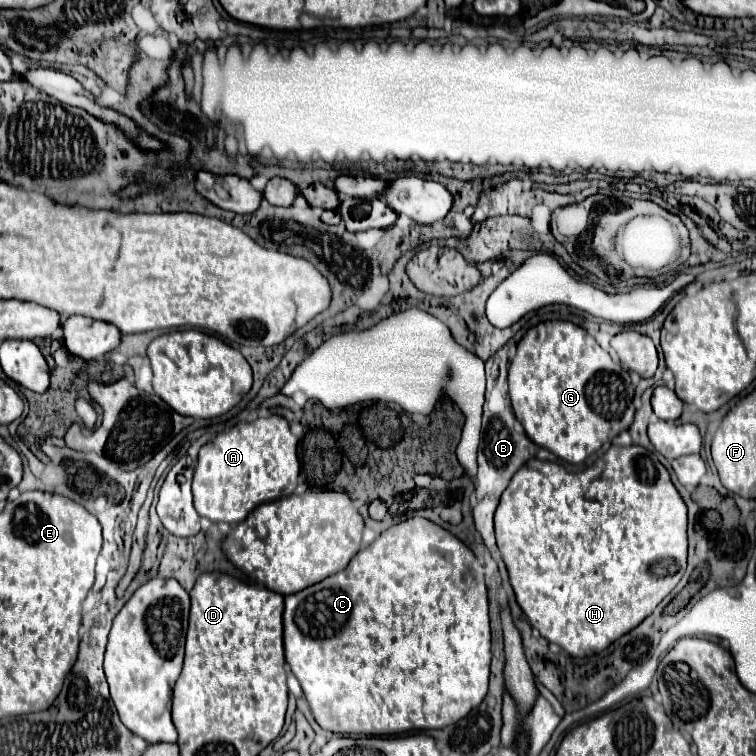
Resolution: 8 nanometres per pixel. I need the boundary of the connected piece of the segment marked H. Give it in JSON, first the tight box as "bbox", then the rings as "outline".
{"bbox":[494,446,686,658],"outline":[[[610,446],[590,468],[584,472],[568,472],[564,466],[554,462],[544,462],[538,458],[528,460],[510,480],[508,488],[502,492],[500,504],[494,514],[494,532],[496,532],[496,544],[502,554],[502,560],[506,564],[510,584],[514,588],[516,600],[522,608],[522,612],[528,616],[530,624],[540,632],[542,638],[546,638],[550,644],[560,646],[564,652],[568,652],[574,658],[598,654],[604,648],[608,648],[614,640],[618,640],[622,634],[636,628],[646,616],[654,612],[654,608],[660,604],[664,596],[672,592],[672,588],[678,584],[686,570],[686,504],[682,502],[678,490],[674,488],[666,468],[660,464],[658,456],[642,446]]]}

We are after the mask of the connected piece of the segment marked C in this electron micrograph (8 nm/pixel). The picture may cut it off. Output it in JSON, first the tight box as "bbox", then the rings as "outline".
{"bbox":[284,518,490,736],"outline":[[[410,518],[382,532],[370,546],[362,548],[350,564],[326,580],[290,594],[284,598],[284,652],[292,674],[298,678],[310,710],[320,728],[336,734],[360,734],[366,736],[399,735],[408,730],[432,730],[446,728],[478,708],[488,692],[490,674],[490,624],[488,624],[488,598],[484,572],[472,550],[464,546],[456,536],[446,532],[442,526],[426,518]]]}

